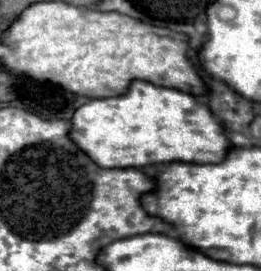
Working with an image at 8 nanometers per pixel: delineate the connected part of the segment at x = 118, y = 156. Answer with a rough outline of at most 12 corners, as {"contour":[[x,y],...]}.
{"contour":[[131,81],[75,109],[107,169],[217,163],[231,145],[189,93]]}

